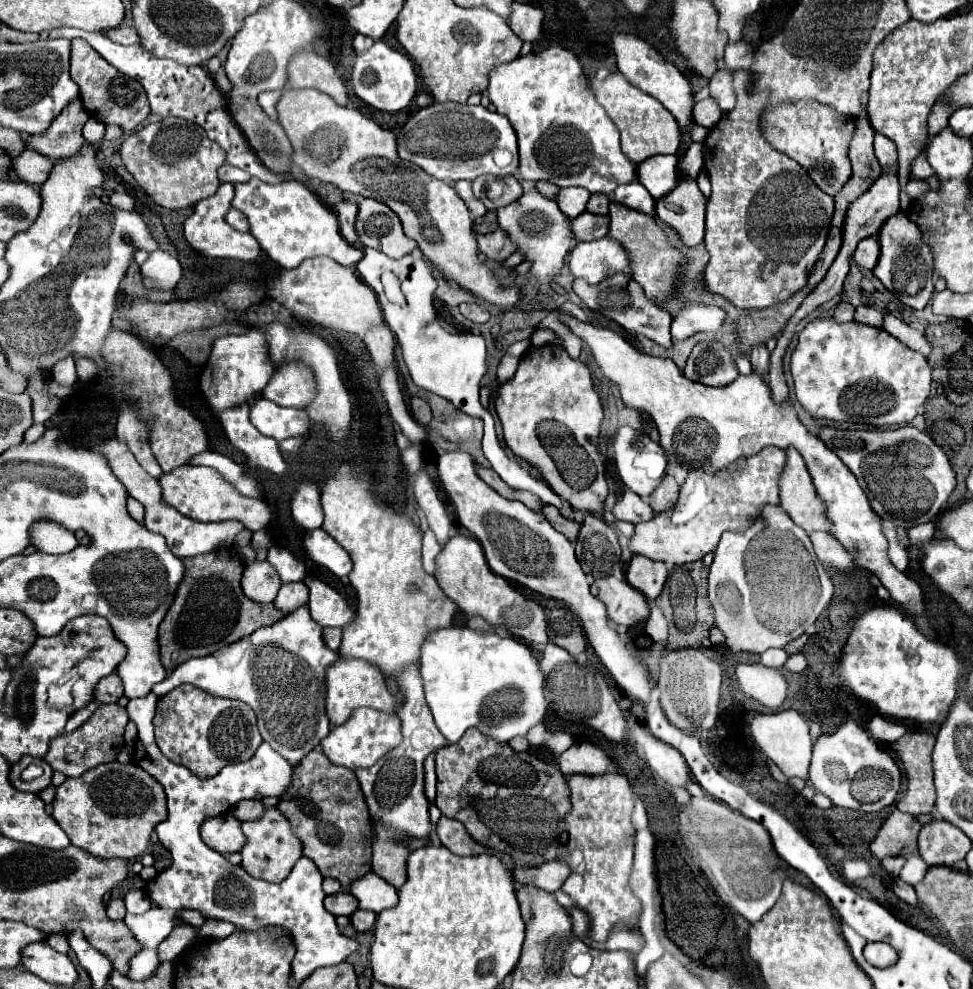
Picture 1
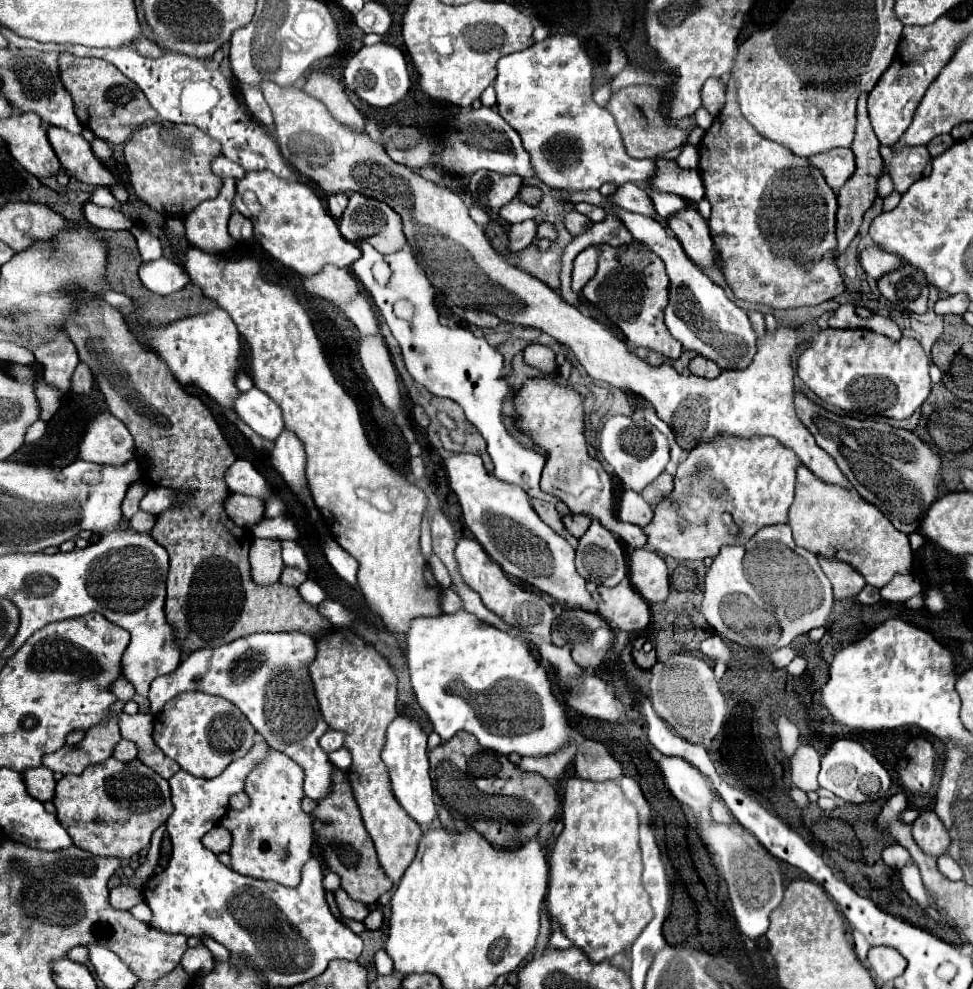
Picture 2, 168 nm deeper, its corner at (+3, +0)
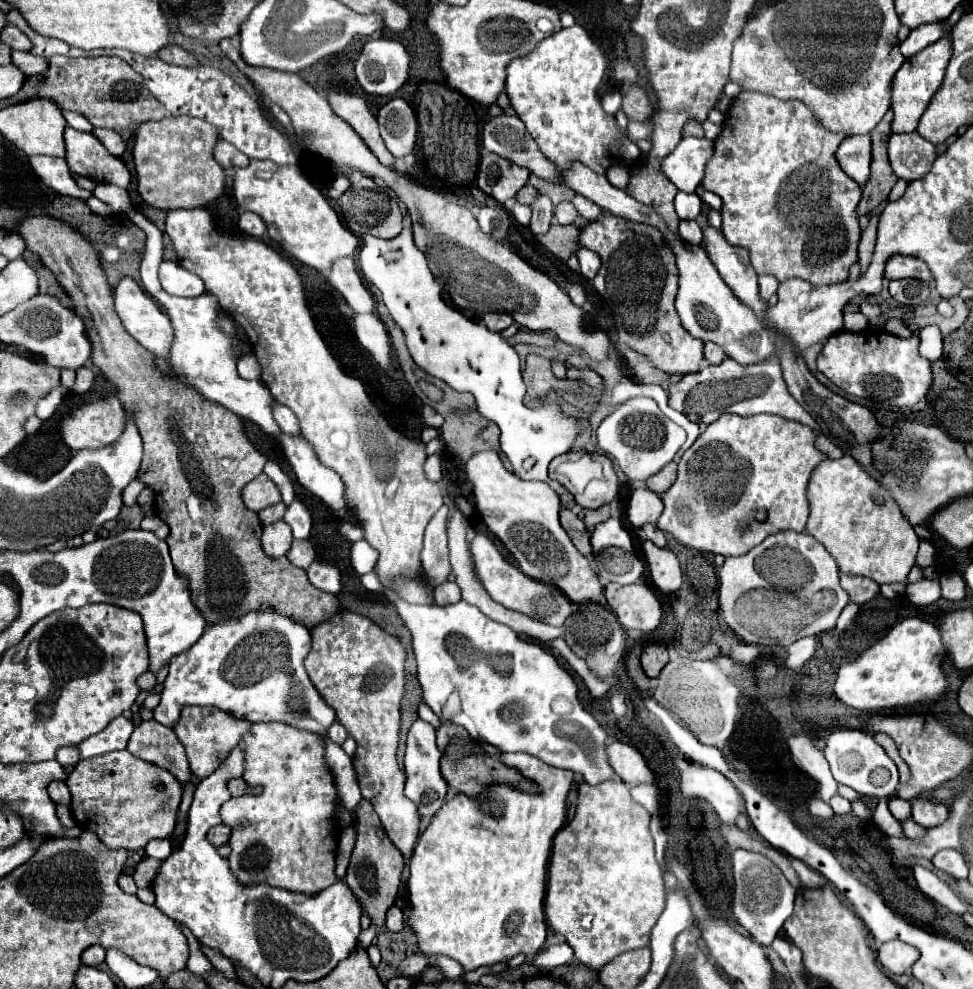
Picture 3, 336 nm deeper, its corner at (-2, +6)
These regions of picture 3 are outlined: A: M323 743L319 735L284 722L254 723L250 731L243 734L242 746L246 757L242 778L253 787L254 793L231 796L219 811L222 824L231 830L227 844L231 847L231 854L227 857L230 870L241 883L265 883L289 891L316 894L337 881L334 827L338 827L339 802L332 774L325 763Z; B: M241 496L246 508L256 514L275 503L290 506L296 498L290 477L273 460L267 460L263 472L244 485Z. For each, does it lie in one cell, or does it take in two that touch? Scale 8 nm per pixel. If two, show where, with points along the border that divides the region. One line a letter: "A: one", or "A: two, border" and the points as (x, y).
A: one
B: two, border (262, 472), (277, 486), (281, 501)

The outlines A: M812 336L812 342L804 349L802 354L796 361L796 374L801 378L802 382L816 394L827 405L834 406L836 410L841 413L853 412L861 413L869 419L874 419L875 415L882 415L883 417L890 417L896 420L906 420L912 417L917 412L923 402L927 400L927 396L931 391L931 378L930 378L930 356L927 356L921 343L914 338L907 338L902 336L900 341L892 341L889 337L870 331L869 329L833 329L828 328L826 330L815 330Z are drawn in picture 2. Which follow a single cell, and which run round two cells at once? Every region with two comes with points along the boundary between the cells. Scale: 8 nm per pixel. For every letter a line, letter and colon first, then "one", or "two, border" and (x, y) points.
A: one

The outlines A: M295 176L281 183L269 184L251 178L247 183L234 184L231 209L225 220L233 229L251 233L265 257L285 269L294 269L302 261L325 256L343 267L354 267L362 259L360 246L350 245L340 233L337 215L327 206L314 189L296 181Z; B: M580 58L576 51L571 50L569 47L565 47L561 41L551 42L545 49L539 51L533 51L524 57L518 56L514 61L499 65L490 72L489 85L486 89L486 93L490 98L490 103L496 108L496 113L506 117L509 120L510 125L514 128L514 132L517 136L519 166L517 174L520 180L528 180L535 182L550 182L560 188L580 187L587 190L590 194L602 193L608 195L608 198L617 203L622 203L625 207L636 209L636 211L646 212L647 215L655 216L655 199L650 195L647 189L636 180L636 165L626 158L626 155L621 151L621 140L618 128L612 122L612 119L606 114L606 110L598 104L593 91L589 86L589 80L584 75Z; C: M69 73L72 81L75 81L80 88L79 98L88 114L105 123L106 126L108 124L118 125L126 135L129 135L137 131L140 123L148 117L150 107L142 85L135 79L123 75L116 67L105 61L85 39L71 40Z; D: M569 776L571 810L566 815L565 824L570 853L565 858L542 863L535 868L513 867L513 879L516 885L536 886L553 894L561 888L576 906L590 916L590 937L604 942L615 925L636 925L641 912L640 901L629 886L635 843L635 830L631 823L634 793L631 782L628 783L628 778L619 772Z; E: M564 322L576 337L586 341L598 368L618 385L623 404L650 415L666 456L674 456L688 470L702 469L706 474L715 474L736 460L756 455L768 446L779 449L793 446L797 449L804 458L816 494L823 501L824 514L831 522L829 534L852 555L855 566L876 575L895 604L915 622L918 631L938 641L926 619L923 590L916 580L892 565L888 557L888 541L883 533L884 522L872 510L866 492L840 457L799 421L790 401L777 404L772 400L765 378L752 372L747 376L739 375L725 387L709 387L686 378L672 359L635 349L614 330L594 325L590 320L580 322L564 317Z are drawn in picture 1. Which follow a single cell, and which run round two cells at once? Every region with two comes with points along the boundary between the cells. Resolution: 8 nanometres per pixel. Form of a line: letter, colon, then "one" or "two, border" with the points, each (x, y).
A: two, border (231, 207), (237, 208), (247, 219), (249, 231)
B: two, border (635, 180), (619, 186), (613, 192), (612, 197)
C: one
D: two, border (562, 858), (569, 867), (570, 873), (561, 887)
E: one

